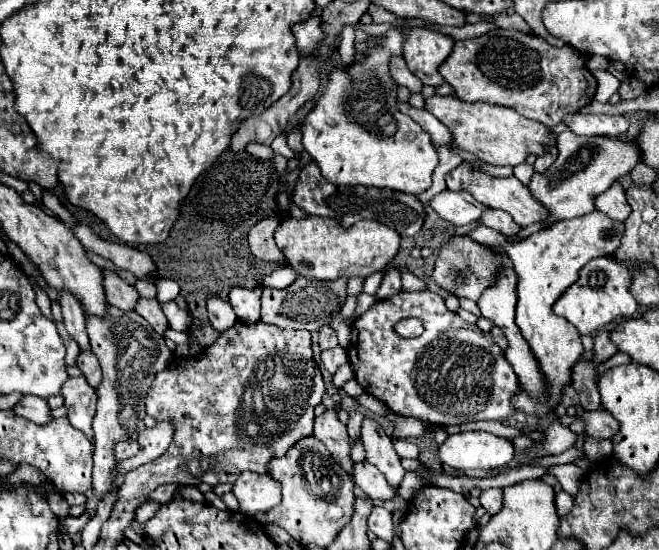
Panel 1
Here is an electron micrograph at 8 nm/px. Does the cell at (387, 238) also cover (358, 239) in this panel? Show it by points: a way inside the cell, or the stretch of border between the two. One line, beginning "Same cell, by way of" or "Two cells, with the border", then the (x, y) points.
Same cell, by way of (374, 233)

